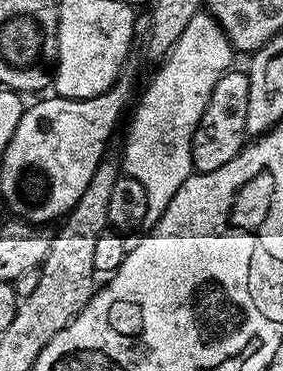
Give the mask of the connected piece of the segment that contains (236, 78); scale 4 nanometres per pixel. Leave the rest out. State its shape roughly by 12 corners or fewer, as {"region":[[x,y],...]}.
{"region":[[249,76],[217,83],[191,140],[191,167],[208,173],[253,129]]}

